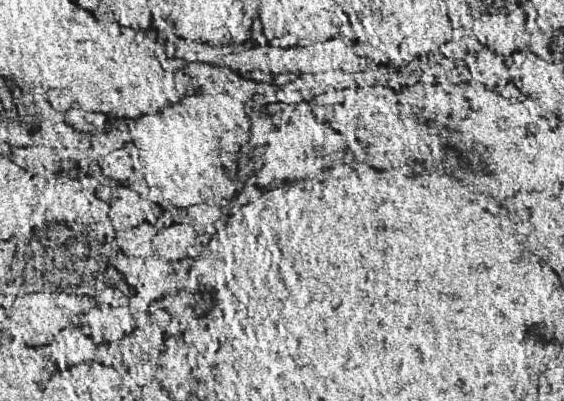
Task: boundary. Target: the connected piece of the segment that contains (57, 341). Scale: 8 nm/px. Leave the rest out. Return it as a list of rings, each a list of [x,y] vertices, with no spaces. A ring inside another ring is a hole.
[[[68,325],[66,329],[62,329],[54,337],[50,347],[52,359],[56,361],[58,369],[68,369],[78,363],[90,363],[96,357],[94,341],[90,341],[76,325]]]

